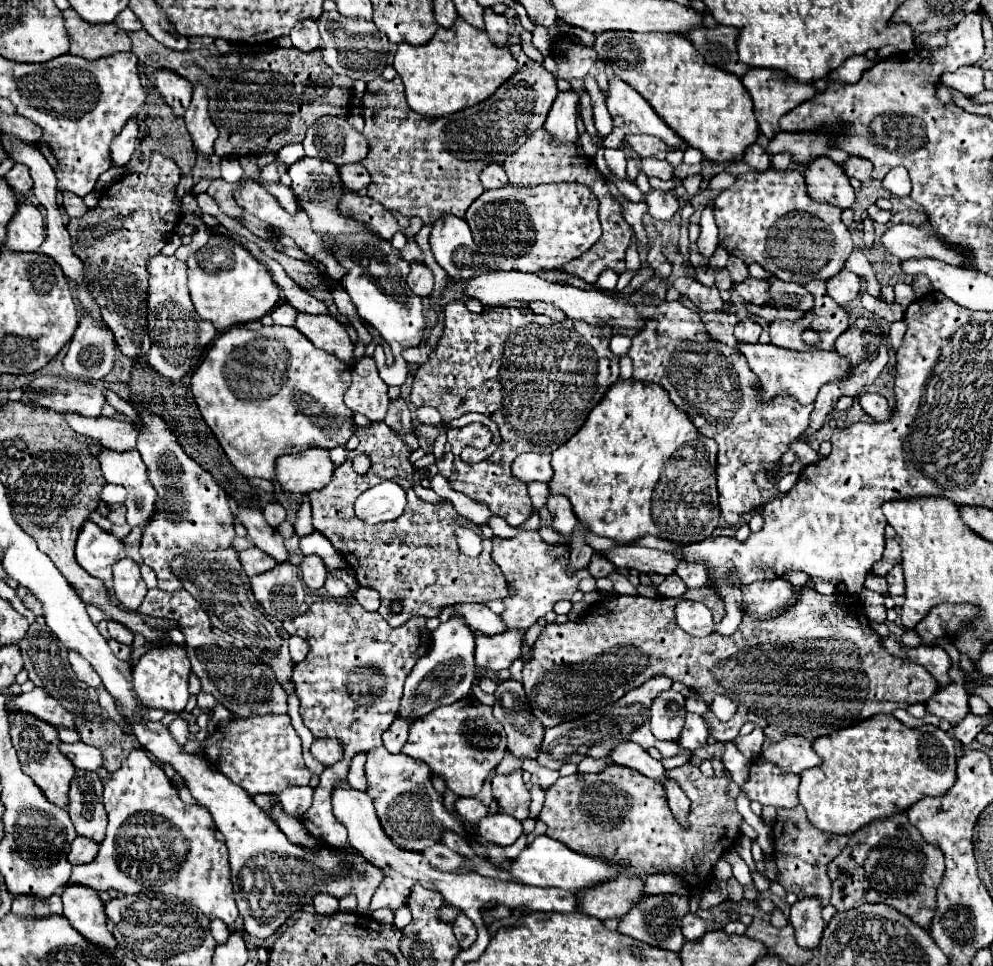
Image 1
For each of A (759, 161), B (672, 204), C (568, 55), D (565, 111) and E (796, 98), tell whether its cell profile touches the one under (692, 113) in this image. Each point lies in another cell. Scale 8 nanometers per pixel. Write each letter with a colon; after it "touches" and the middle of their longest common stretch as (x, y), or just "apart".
A: touches (746, 149)
B: apart
C: touches (598, 55)
D: apart
E: touches (752, 104)

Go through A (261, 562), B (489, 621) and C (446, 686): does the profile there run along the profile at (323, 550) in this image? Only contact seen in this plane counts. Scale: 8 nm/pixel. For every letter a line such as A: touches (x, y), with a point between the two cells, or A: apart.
A: apart
B: apart
C: apart

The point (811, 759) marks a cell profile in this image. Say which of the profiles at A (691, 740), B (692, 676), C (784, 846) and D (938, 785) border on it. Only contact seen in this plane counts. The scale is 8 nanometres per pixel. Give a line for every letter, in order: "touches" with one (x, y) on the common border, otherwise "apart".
A: apart
B: touches (787, 736)
C: apart
D: touches (818, 756)

